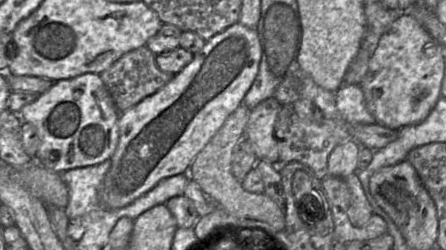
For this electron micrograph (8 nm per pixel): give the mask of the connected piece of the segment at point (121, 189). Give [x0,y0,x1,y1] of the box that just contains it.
[99,22,262,209]

